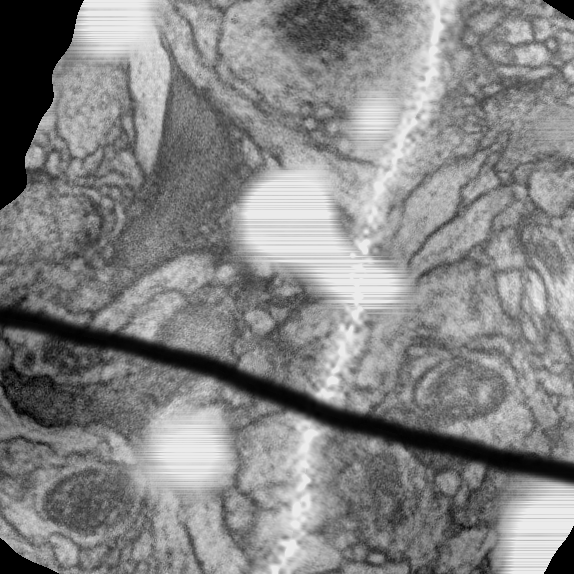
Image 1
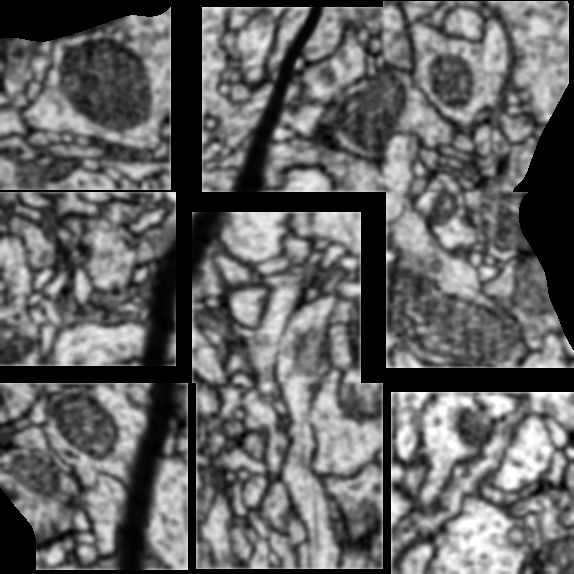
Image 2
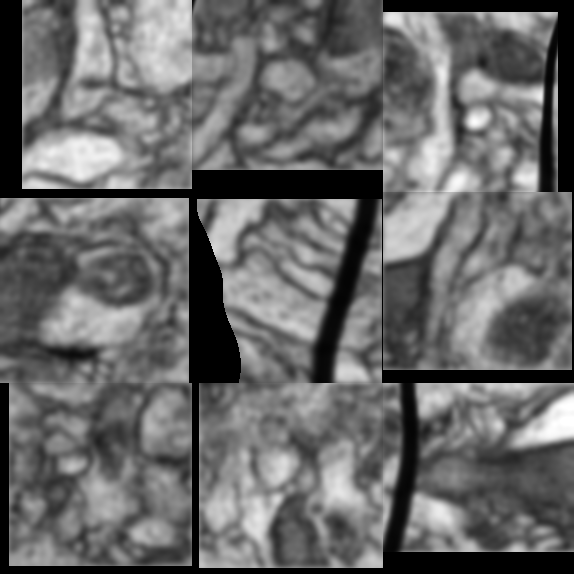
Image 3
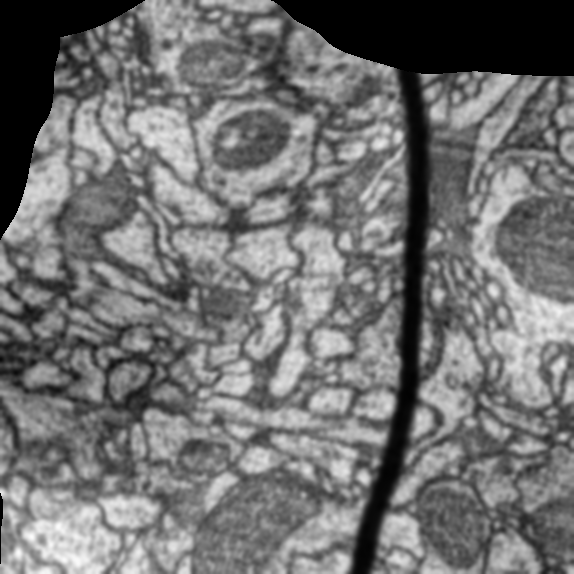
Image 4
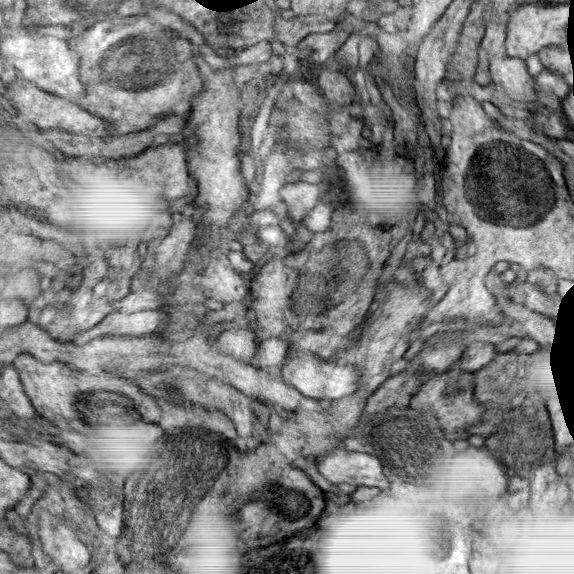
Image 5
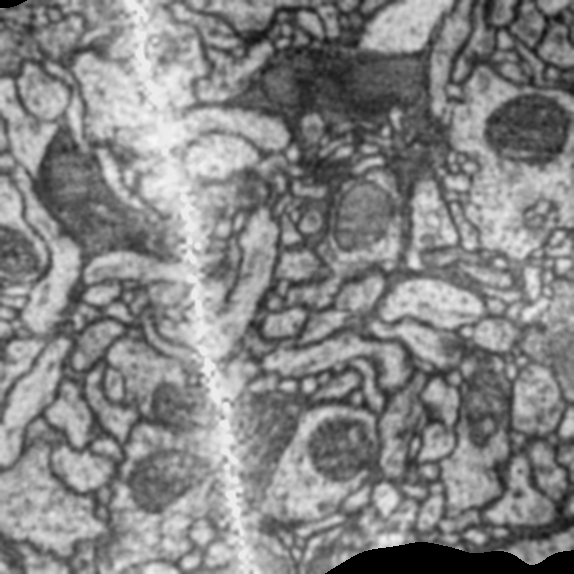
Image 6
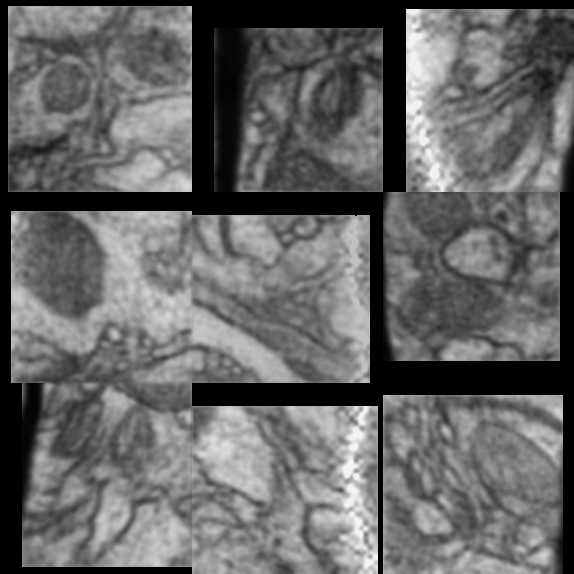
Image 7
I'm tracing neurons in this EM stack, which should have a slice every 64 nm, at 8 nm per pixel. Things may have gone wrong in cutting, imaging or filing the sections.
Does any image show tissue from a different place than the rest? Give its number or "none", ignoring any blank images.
none

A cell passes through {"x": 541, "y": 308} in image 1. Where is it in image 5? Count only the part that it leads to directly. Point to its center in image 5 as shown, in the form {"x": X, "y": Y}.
{"x": 365, "y": 497}

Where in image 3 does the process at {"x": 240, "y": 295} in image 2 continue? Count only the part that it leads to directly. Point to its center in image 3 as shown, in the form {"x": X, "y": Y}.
{"x": 255, "y": 134}

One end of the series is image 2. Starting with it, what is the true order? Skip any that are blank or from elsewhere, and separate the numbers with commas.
2, 5, 4, 7, 6, 3, 1

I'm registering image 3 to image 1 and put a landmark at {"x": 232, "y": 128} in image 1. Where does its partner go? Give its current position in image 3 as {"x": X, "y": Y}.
{"x": 416, "y": 320}

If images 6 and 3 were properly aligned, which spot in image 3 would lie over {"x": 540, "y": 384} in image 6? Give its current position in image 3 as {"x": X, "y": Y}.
{"x": 172, "y": 405}

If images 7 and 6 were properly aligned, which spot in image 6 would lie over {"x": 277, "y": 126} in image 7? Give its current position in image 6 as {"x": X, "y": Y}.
{"x": 325, "y": 390}

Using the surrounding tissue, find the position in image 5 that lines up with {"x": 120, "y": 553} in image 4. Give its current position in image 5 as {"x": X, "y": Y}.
{"x": 31, "y": 490}

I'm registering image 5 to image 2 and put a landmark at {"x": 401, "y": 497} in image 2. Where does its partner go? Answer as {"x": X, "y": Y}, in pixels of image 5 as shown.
{"x": 21, "y": 429}

